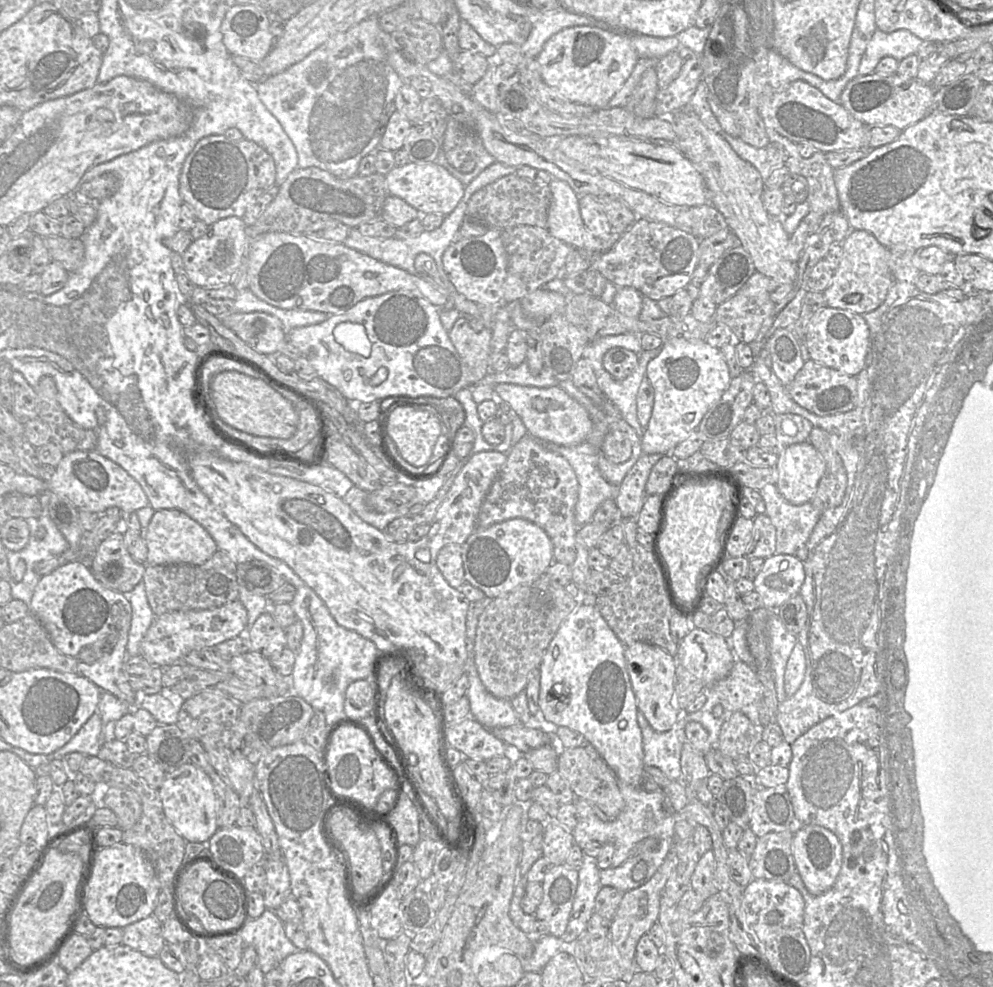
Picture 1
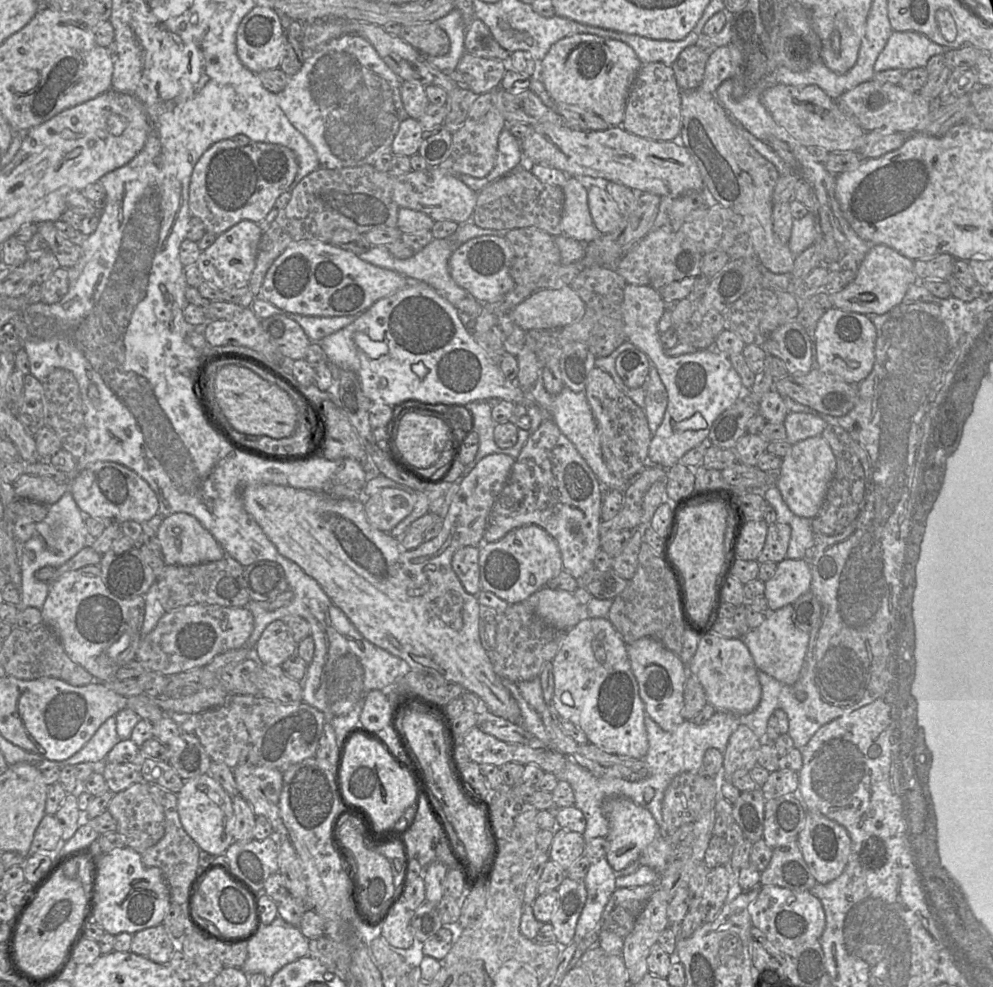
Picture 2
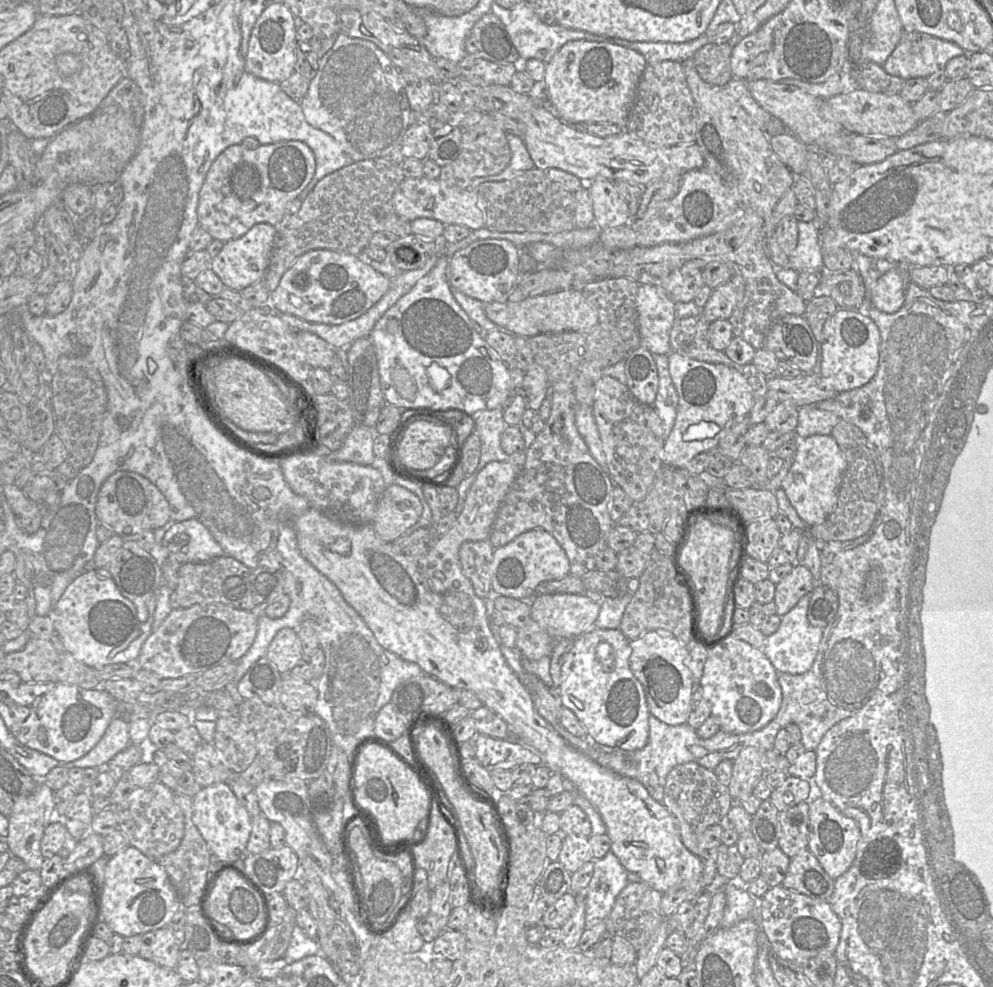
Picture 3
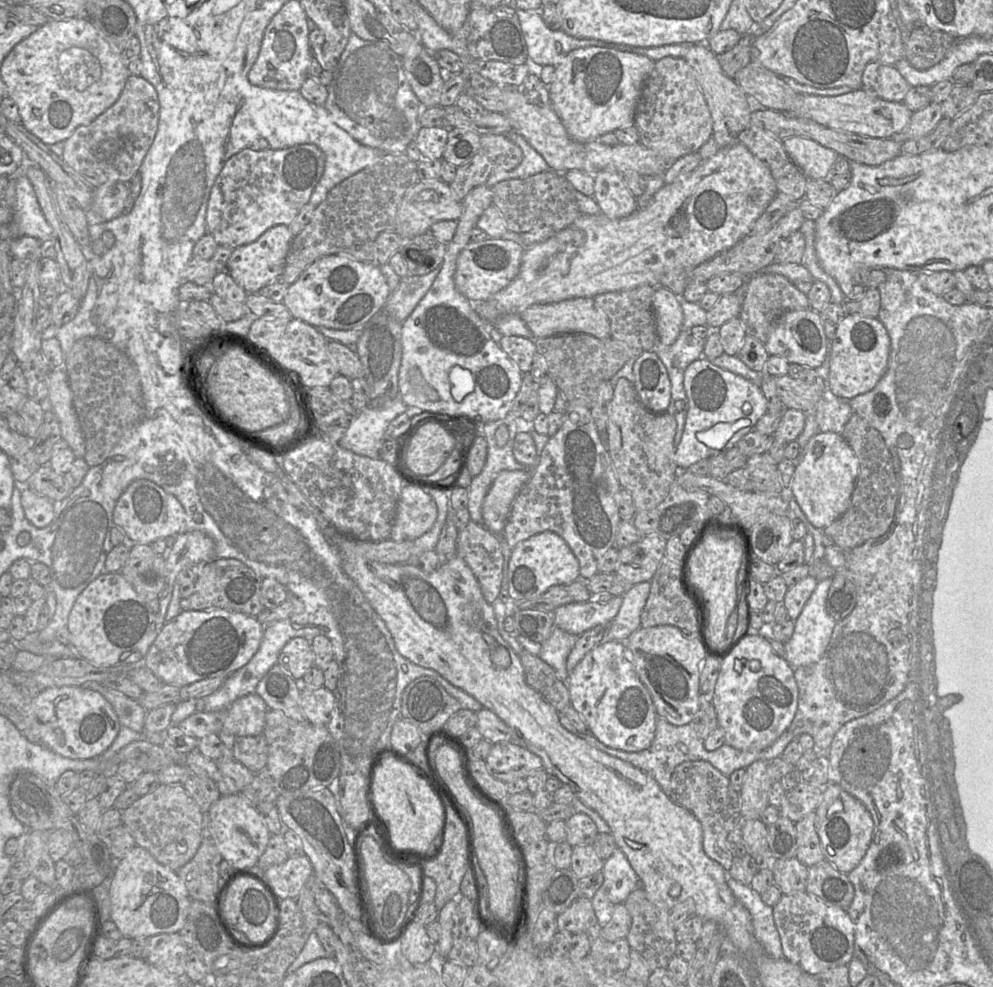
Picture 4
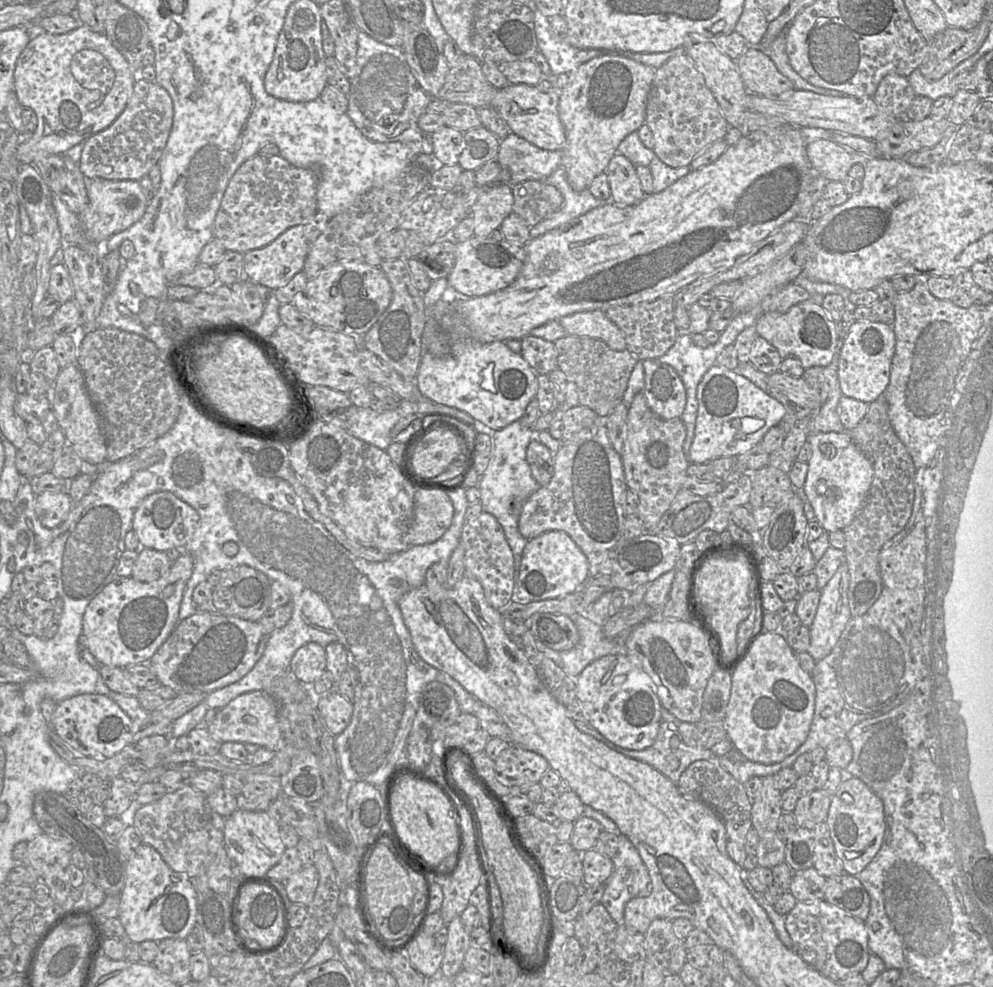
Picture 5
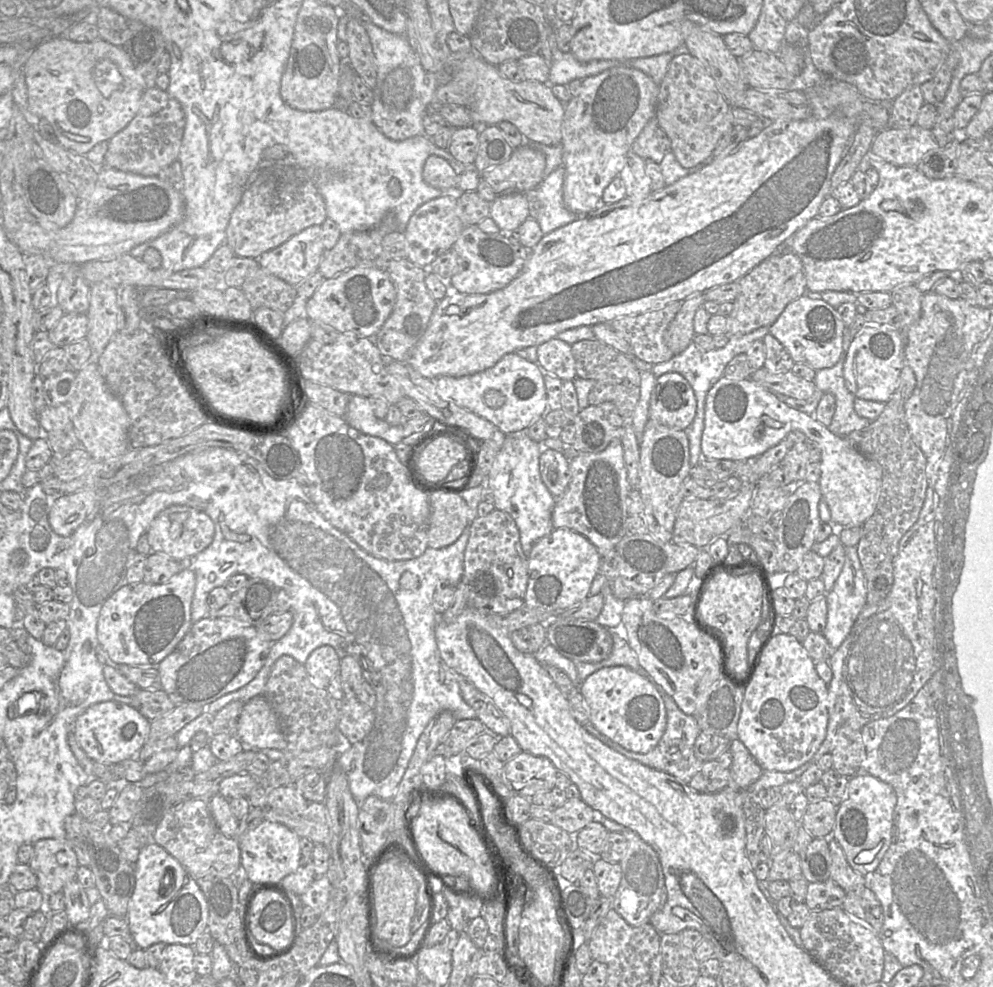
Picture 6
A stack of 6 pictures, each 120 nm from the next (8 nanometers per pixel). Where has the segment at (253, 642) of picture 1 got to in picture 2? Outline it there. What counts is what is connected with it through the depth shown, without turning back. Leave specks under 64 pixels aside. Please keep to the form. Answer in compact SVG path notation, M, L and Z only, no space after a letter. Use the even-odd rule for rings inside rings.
M275 620L265 628L253 648L253 657L249 659L257 659L263 665L281 666L290 656L296 654L297 645L286 624L282 620Z

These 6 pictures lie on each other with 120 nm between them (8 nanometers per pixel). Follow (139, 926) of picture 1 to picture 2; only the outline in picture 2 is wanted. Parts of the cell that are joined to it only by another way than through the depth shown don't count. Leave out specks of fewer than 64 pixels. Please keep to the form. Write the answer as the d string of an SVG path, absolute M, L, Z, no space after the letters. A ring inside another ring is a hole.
M162 924L146 928L133 934L130 952L158 964L168 964L174 952L173 939Z

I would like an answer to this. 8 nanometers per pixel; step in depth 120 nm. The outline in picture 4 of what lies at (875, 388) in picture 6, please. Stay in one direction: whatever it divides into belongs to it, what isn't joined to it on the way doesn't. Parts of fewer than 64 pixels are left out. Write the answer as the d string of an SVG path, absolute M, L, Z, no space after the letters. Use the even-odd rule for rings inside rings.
M847 314L839 323L830 341L830 369L826 391L840 399L849 400L871 391L887 370L890 338L877 317Z

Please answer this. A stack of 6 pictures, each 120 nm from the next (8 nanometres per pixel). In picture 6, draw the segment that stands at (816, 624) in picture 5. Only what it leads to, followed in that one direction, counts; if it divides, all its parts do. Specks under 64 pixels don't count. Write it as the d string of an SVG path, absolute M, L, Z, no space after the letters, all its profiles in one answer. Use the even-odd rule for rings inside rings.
M856 546L845 547L845 562L833 588L826 594L827 622L822 632L829 644L837 649L849 634L857 617L866 606L866 580Z

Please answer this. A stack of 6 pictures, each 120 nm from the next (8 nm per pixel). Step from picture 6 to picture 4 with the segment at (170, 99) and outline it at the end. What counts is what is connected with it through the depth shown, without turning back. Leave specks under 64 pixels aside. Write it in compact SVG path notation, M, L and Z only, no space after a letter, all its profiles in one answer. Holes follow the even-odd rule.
M130 75L117 101L87 125L78 127L63 143L61 158L94 189L116 182L128 184L140 170L159 123L155 87L142 76Z

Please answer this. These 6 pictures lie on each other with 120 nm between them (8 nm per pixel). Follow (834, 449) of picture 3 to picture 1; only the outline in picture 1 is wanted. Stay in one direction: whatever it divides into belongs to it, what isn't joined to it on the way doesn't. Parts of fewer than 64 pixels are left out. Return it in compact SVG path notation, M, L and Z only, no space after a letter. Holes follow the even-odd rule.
M809 442L787 446L778 456L777 486L781 495L794 505L811 502L826 470L821 454Z

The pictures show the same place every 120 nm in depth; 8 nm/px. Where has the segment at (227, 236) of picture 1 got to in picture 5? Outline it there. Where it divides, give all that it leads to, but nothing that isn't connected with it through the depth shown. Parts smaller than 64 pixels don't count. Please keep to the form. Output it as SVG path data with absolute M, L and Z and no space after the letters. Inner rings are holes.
M304 225L288 228L270 244L243 255L243 269L246 279L271 291L285 286L297 273L302 272L310 244L304 235Z

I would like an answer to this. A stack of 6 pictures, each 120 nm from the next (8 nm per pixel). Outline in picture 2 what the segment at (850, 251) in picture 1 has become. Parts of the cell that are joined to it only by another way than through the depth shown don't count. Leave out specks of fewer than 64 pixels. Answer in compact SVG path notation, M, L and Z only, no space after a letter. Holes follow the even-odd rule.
M874 245L859 263L855 279L841 291L828 295L834 308L842 311L882 315L898 305L916 281L914 260L886 245Z

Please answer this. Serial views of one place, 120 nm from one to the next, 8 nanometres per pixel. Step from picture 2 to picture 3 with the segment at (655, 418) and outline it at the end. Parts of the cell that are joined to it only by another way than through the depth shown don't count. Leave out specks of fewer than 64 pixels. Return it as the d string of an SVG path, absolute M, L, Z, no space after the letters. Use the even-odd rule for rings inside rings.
M653 354L653 358L658 371L658 390L652 406L662 421L666 440L675 424L679 398L669 373L667 355Z

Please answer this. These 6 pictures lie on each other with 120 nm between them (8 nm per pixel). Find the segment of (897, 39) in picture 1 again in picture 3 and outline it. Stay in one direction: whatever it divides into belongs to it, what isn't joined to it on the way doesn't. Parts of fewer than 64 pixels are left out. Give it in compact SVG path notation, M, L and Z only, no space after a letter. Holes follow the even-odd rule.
M904 31L882 67L888 74L904 80L918 77L926 79L934 72L944 69L950 59L965 54L967 53L953 42L925 33Z

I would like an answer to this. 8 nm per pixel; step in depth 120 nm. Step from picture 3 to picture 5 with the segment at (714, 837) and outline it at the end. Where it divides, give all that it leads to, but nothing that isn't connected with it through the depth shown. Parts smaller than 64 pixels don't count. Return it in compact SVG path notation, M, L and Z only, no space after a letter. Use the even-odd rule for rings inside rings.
M699 760L686 768L676 786L682 797L706 806L723 823L726 830L727 854L744 870L746 836L749 831L756 829L752 824L752 800L748 797L743 784L736 781L718 761Z

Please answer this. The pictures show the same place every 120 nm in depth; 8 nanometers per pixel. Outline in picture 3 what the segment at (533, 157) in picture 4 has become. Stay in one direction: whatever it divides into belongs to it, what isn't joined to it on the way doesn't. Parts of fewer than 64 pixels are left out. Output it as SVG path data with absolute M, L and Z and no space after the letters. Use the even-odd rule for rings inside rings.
M507 134L507 139L512 153L509 165L499 174L473 179L471 189L486 182L510 180L536 167L523 136Z

